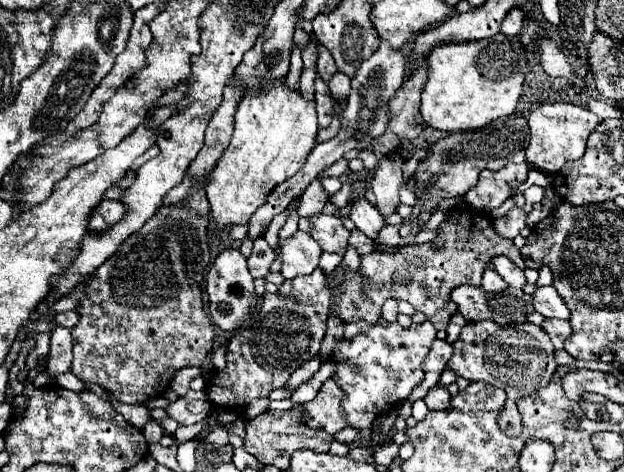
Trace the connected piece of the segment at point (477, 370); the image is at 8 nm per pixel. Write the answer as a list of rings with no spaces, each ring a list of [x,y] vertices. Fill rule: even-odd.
[[[491,320],[469,322],[461,330],[459,340],[453,344],[453,350],[455,354],[447,366],[457,370],[459,376],[467,378],[469,382],[483,380],[507,392],[507,406],[499,416],[499,426],[509,436],[521,436],[523,420],[517,408],[517,400],[533,396],[541,388],[545,388],[557,368],[555,348],[551,346],[549,334],[545,334],[541,326],[535,326],[531,322],[511,326],[499,326]]]

